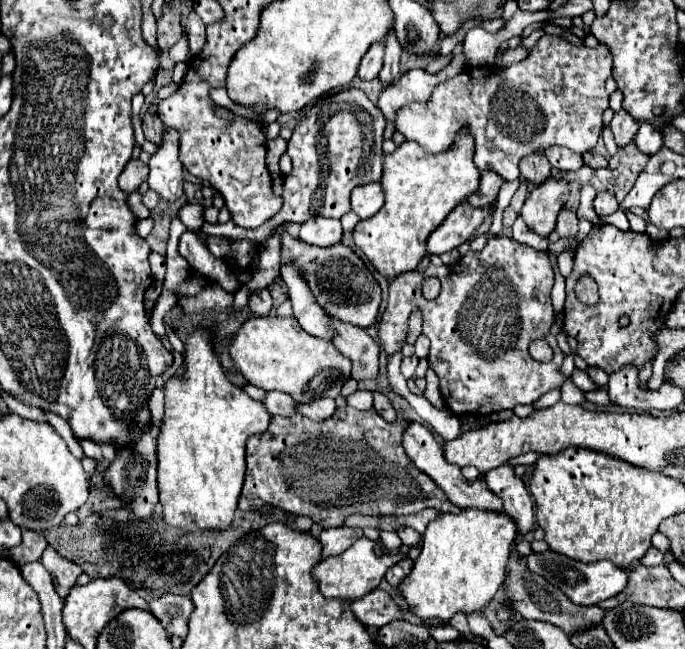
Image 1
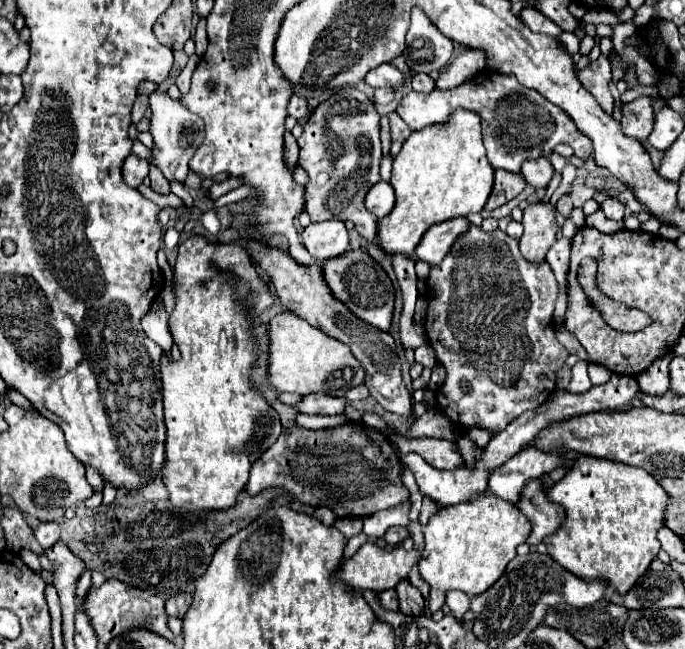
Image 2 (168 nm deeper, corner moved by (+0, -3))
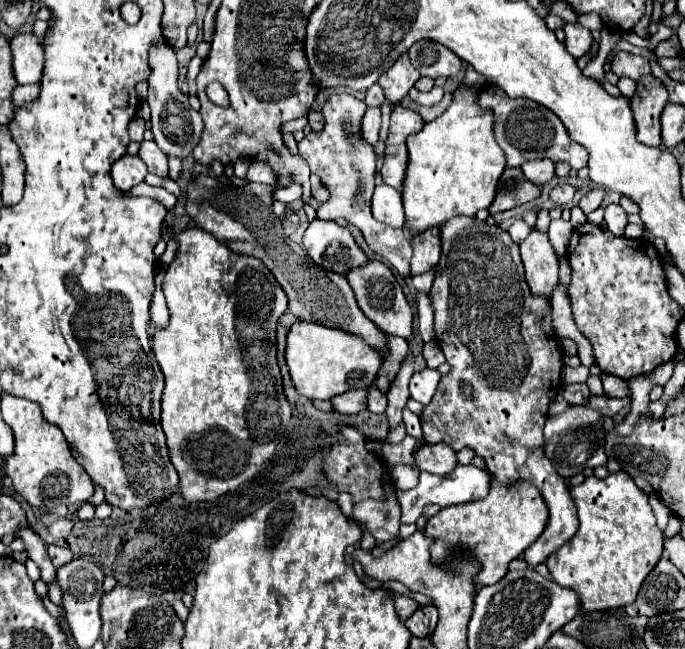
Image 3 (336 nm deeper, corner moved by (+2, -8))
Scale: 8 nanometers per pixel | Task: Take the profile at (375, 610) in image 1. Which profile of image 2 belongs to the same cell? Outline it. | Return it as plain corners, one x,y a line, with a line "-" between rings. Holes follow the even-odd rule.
386,589
380,593
380,599
382,599
382,605
390,611
398,611
398,595
396,595
396,589

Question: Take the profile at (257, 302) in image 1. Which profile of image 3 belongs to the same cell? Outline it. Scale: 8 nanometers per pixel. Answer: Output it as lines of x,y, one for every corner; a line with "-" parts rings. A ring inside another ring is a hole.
152,140
142,142
138,156
144,160
150,174
158,174
160,178
168,178
168,158
164,156
164,152

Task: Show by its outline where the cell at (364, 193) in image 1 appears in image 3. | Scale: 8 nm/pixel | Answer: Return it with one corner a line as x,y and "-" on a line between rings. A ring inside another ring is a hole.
386,184
376,186
374,196
372,196
372,214
378,222
384,222
392,228
402,228
404,226
404,210
402,210
400,192

